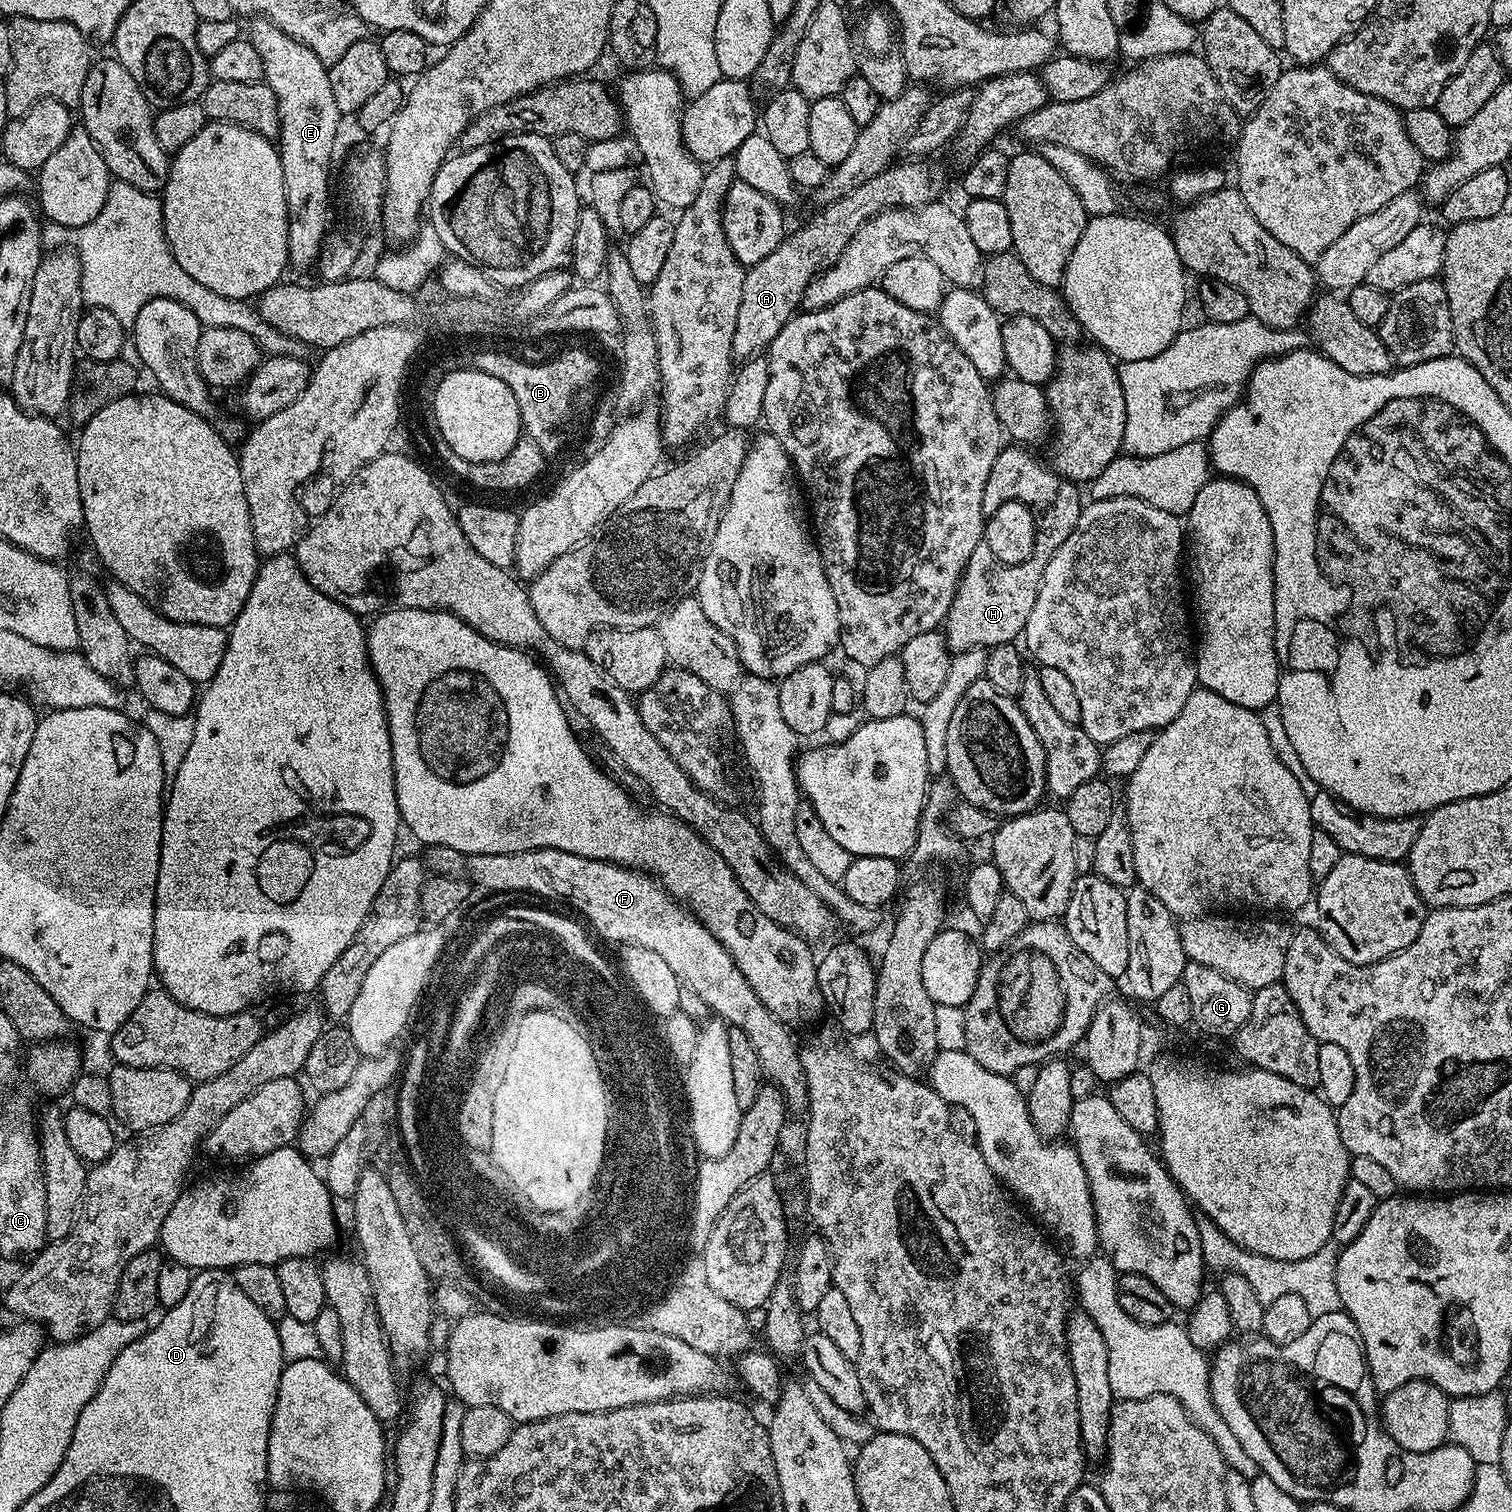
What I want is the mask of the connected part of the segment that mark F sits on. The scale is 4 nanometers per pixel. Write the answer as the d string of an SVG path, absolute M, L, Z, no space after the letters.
M429 847L422 859L429 873L438 876L456 876L466 867L467 877L473 885L480 888L489 888L492 892L537 892L548 900L565 900L572 908L577 908L586 919L592 923L592 928L604 940L621 940L621 945L637 944L646 950L654 950L654 954L662 954L662 962L670 965L670 970L679 978L681 985L690 987L706 1002L709 1013L715 1014L725 1024L746 1030L746 1038L754 1045L758 1054L760 1071L770 1079L771 1087L777 1088L784 1095L784 1102L789 1113L807 1113L808 1110L808 1087L804 1081L804 1071L800 1061L800 1048L792 1041L789 1025L785 1024L754 994L750 982L738 970L734 958L706 930L701 920L697 920L687 907L676 897L671 896L660 883L653 877L634 868L623 868L620 864L611 864L605 860L591 860L582 858L578 854L566 854L566 850L557 848L536 848L532 852L511 852L510 854L478 854L477 856L465 856L458 850L449 848Z

